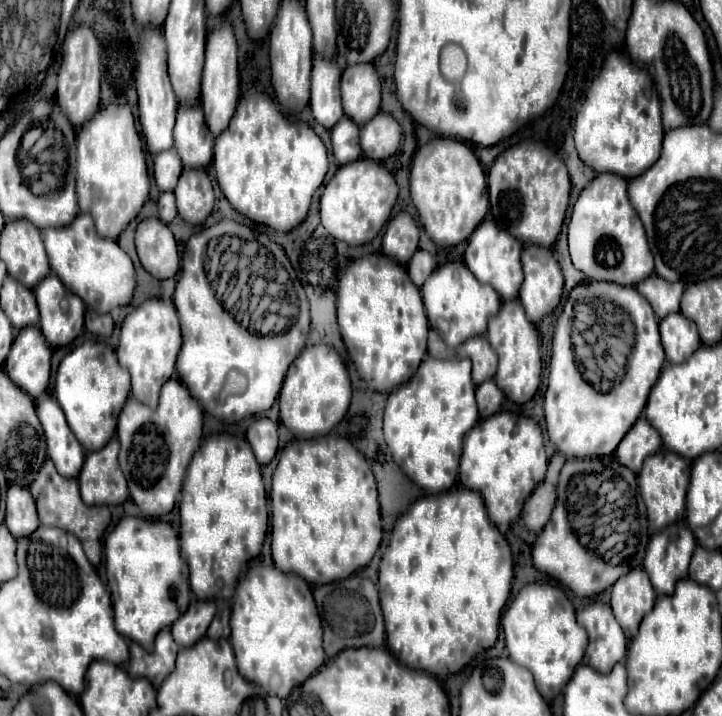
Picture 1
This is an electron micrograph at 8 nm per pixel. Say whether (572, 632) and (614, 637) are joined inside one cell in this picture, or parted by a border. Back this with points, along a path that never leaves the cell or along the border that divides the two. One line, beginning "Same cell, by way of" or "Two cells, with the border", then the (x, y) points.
Two cells, with the border (577, 610), (575, 615), (578, 624), (580, 624), (580, 626), (584, 628), (589, 638), (589, 644), (587, 645), (584, 662)

